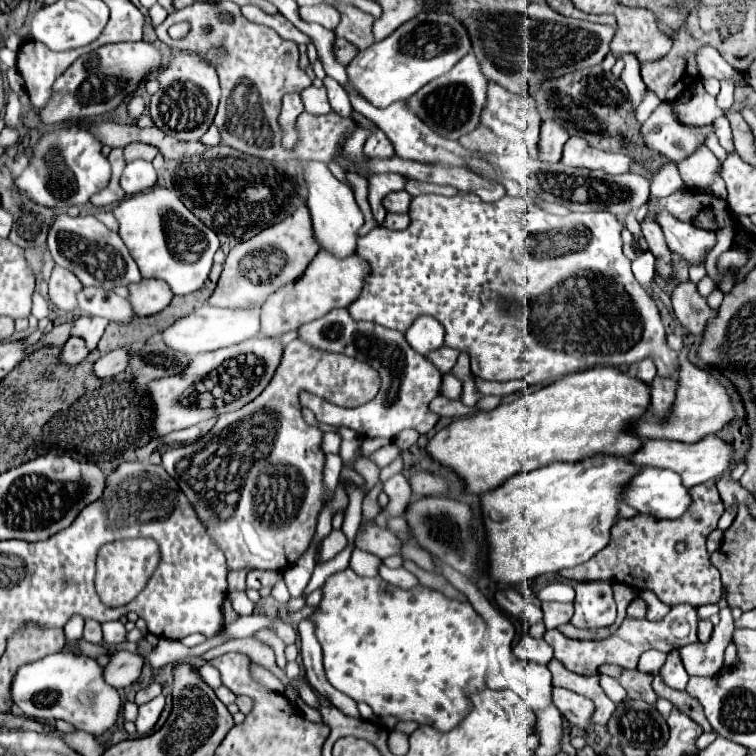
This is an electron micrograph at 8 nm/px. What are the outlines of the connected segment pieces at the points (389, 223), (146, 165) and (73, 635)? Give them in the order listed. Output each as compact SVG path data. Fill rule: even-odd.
M388 213L384 219L384 227L390 227L390 229L406 229L408 223L410 223L408 213Z
M136 159L136 161L128 163L122 173L122 179L120 179L120 187L124 189L126 195L146 191L146 189L154 187L154 183L156 183L156 171L154 171L152 163L144 161L144 159Z
M74 615L66 625L64 625L64 635L66 635L66 641L78 641L82 639L82 629L84 629L84 619Z

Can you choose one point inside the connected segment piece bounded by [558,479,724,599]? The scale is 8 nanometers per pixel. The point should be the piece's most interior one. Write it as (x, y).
(641, 554)

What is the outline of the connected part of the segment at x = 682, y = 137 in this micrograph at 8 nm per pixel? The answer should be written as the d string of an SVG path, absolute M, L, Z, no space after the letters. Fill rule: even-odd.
M662 101L654 109L650 119L646 119L642 133L648 147L670 157L672 161L680 161L686 159L690 153L694 153L698 145L704 143L704 137L706 133L712 133L712 127L706 125L688 129L680 125L672 115L672 103Z

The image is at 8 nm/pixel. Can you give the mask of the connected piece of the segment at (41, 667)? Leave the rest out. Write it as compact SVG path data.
M54 653L48 655L44 659L38 659L34 663L26 663L20 667L20 671L14 675L14 683L10 685L10 695L12 695L12 703L26 715L32 719L42 719L42 721L56 721L56 719L64 719L68 723L72 723L76 729L88 731L92 735L100 735L104 733L108 727L114 725L116 717L118 717L118 709L120 709L120 695L114 687L106 685L102 679L102 667L96 663L96 659L92 657L76 657L70 653Z

